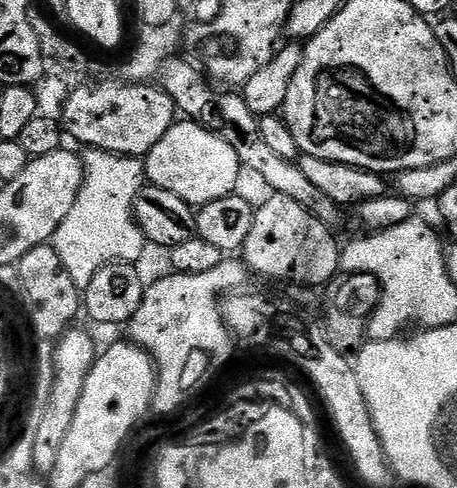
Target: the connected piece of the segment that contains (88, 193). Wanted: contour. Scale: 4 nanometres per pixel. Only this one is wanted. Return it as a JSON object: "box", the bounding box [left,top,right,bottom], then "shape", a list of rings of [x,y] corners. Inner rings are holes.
{"box":[52,149,148,289],"shape":[[[93,149],[87,150],[85,154],[81,156],[84,174],[82,188],[76,197],[76,205],[68,209],[68,217],[60,221],[52,240],[56,253],[60,253],[60,261],[64,261],[64,269],[68,269],[72,281],[79,289],[86,288],[88,281],[92,281],[92,277],[96,277],[96,273],[104,265],[109,263],[137,264],[138,258],[148,250],[144,233],[134,220],[134,202],[144,186],[143,160],[138,157],[113,155],[107,151]]]}

